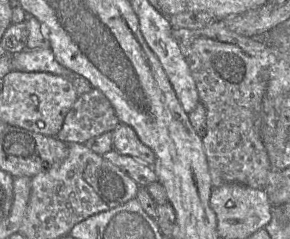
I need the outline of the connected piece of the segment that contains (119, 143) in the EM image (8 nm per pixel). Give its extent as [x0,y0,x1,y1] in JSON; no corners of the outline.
[112,123,155,165]

